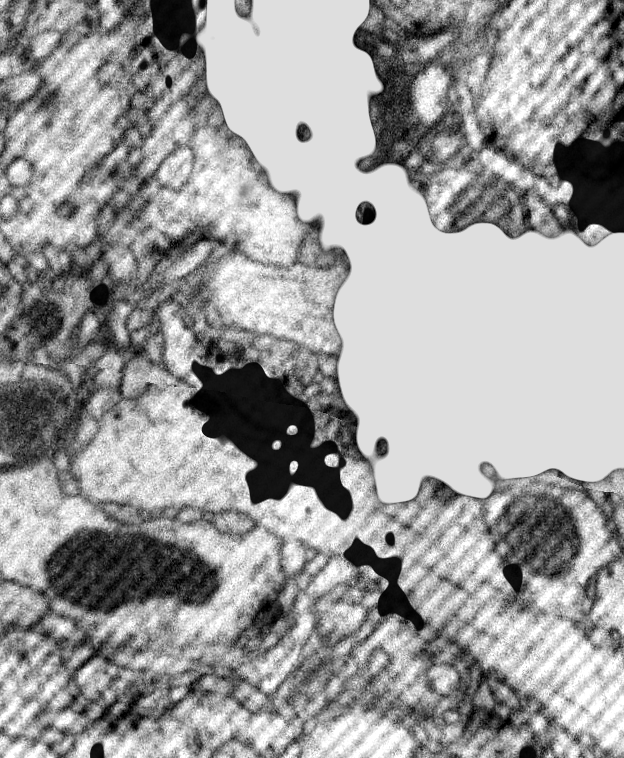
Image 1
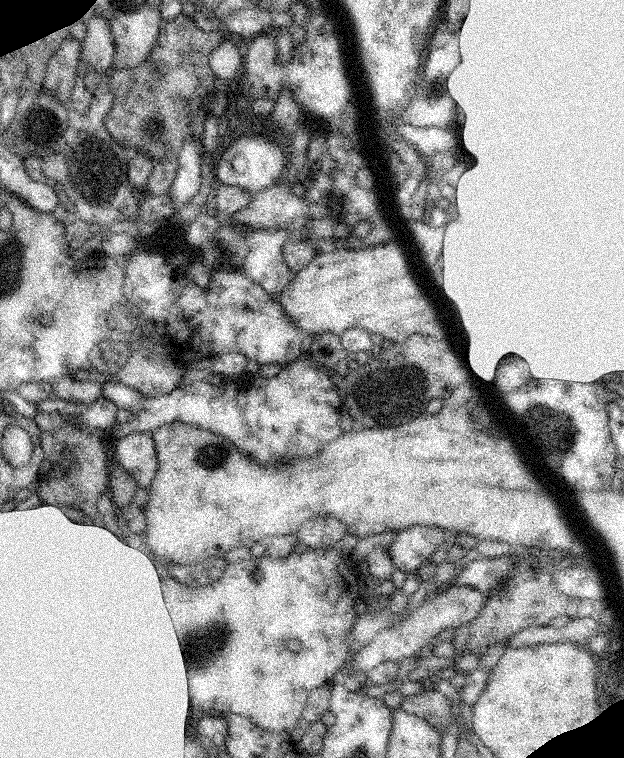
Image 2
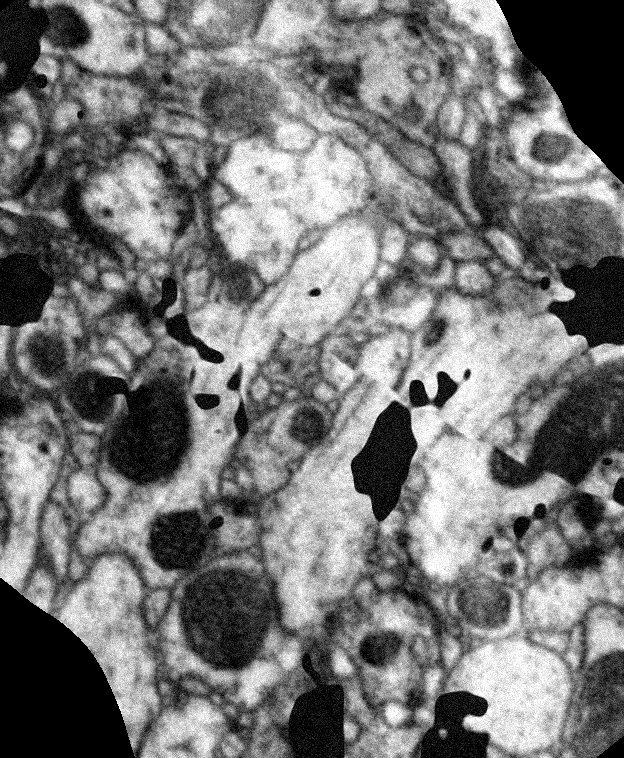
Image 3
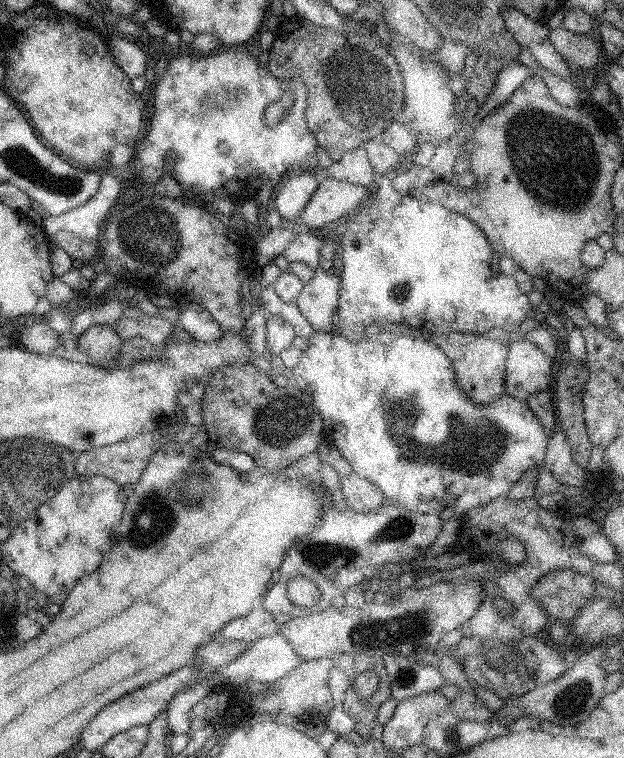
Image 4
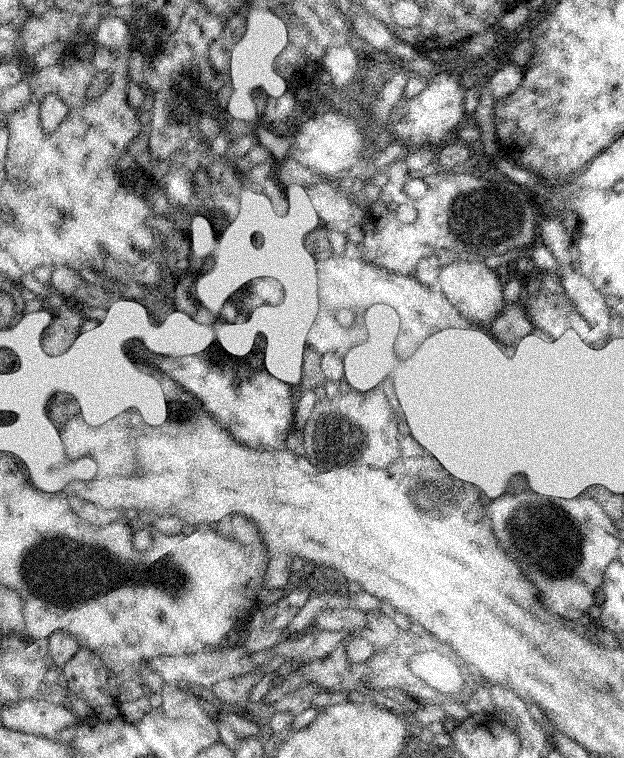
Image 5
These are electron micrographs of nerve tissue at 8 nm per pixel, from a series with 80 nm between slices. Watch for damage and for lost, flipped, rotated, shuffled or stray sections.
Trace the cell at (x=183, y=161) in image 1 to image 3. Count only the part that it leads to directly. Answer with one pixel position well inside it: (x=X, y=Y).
(x=293, y=135)

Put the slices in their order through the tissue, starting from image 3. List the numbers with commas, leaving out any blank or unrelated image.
3, 1, 5, 2, 4

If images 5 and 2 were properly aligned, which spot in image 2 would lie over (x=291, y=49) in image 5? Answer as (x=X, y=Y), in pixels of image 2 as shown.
(x=178, y=83)

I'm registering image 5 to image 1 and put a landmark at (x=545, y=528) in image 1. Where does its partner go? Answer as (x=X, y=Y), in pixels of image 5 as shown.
(x=550, y=533)

